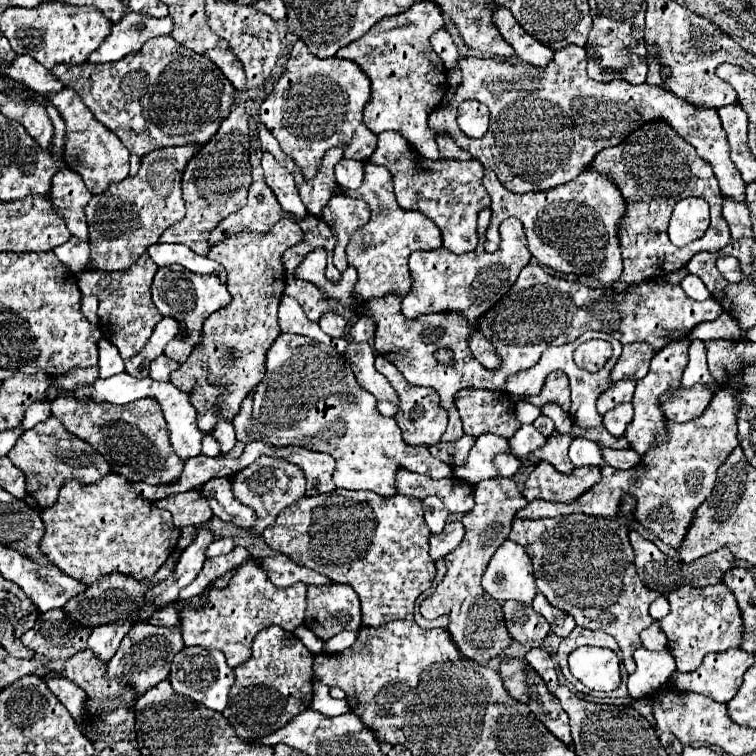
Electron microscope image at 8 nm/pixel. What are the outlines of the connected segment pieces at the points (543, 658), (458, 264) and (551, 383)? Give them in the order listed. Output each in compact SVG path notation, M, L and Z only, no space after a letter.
M531 648L531 650L527 652L525 660L527 660L527 664L543 678L545 686L547 686L551 692L555 692L559 684L557 684L557 672L555 672L555 666L553 666L553 662L551 662L551 656L549 656L543 648Z
M485 208L479 214L479 244L473 252L453 254L447 248L437 248L429 252L413 252L409 258L409 270L413 276L413 290L403 298L401 312L407 320L415 320L423 314L435 312L461 312L469 324L477 324L477 320L493 306L501 296L509 292L515 284L521 268L525 268L531 260L527 238L523 232L523 224L517 218L507 218L501 224L501 248L493 254L487 254L485 244L485 230L489 226L491 210Z
M551 372L543 384L543 390L537 396L527 396L521 400L527 400L535 406L545 406L545 404L557 404L561 406L563 412L569 412L571 406L571 398L569 398L569 380L565 376L565 372Z

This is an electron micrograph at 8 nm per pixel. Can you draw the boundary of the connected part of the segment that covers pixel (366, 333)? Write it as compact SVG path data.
M361 316L355 326L351 328L351 338L355 342L365 342L373 338L373 320L369 320L369 316Z

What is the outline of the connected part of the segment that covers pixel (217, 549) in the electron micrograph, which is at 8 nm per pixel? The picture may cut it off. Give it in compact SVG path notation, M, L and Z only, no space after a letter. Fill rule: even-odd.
M221 538L221 540L215 540L215 542L211 542L206 551L206 557L213 558L219 556L219 554L231 552L233 548L235 548L235 542L233 542L233 538Z

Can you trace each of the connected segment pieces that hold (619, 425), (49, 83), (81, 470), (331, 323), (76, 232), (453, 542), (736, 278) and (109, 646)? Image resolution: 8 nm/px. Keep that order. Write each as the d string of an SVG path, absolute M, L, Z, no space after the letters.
M619 404L617 408L611 408L607 414L603 414L603 426L613 436L623 436L625 428L629 426L629 420L633 420L633 406L631 404Z
M17 56L7 68L5 76L15 82L23 82L31 90L37 90L39 94L57 92L63 88L63 84L53 74L49 74L49 70L37 64L31 56Z
M49 418L37 424L35 428L27 430L17 440L17 444L11 448L7 456L21 472L25 472L27 494L33 496L41 508L53 506L53 502L59 496L61 486L67 480L79 480L83 484L93 484L111 472L109 462L91 444L67 432L65 426L57 418Z
M325 312L319 320L319 326L321 330L325 330L331 338L341 338L343 336L343 330L347 326L347 320L335 312Z
M61 168L57 176L53 176L53 186L49 192L49 200L61 216L65 216L67 228L73 236L86 241L89 238L87 222L85 222L85 206L93 198L93 194L83 184L81 176L69 168Z
M447 522L445 528L439 534L431 534L429 546L431 546L431 556L433 560L441 560L445 554L455 550L461 544L463 538L463 524L461 522Z
M721 256L716 261L716 266L722 276L731 283L738 283L743 278L739 261L732 256Z
M117 620L117 624L101 624L93 630L93 634L89 636L89 648L105 658L111 660L113 652L117 652L123 636L133 628L135 620Z

